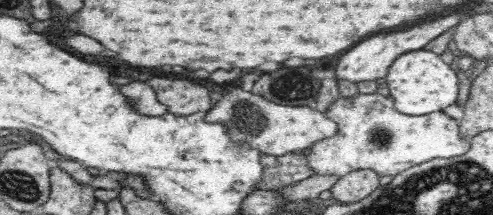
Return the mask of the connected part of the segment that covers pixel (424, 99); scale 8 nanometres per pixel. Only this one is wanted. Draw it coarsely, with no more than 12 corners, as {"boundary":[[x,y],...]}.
{"boundary":[[439,54],[400,55],[386,79],[399,113],[443,112],[459,79]]}

